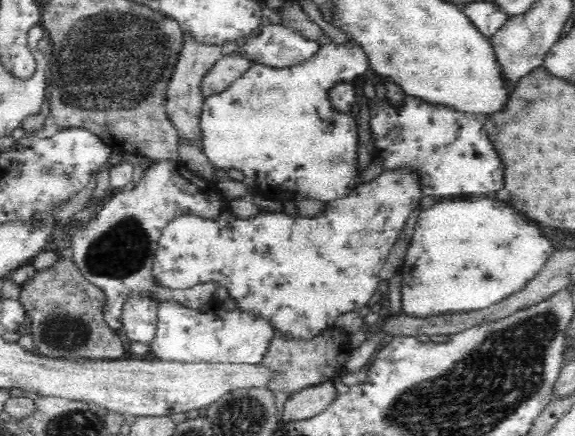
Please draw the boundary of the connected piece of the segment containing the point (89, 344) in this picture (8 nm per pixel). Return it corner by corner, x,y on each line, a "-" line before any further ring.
60,258
52,267
37,271
30,280
18,287
17,298
24,305
26,314
31,318
31,325
27,329
33,338
36,354
48,358
66,358
68,360
116,360
124,356
124,352
128,349
127,340
120,332
112,330
107,325
103,313
104,291
88,282
72,259

